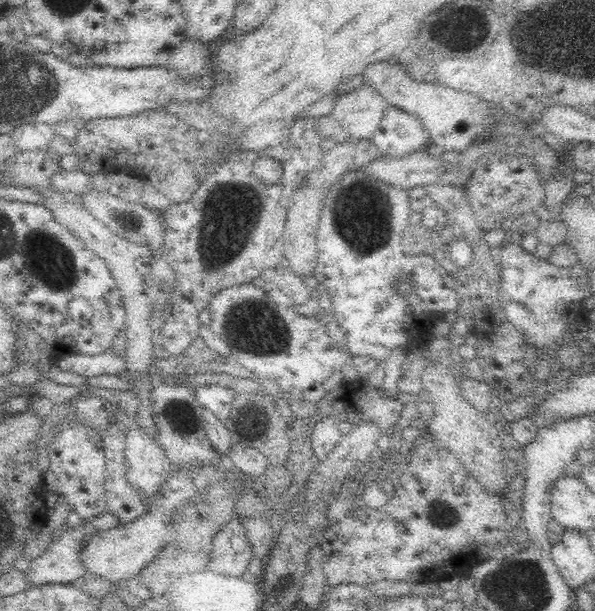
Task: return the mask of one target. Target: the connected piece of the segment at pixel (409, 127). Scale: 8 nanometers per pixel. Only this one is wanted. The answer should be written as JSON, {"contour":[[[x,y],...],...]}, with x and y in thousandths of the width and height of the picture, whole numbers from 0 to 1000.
{"contour":[[[652,173],[622,229],[635,242],[639,255],[674,259],[703,247],[729,247],[723,218],[694,188]]]}

